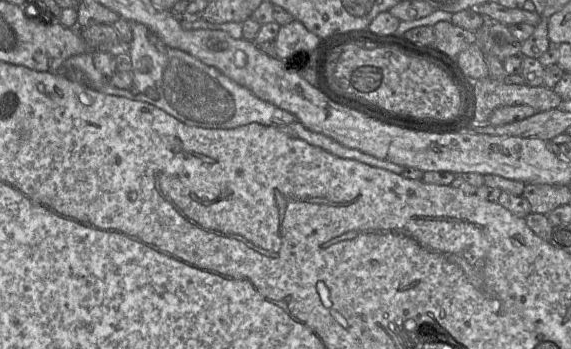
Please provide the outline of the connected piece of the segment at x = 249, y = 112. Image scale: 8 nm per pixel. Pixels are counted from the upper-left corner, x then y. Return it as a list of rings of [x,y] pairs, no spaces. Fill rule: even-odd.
[[[135,21],[128,22],[133,38],[124,48],[129,53],[132,63],[133,84],[130,89],[119,89],[111,85],[108,78],[95,68],[91,52],[70,57],[65,61],[63,69],[78,70],[87,78],[91,84],[90,88],[100,93],[149,103],[192,127],[232,129],[259,123],[284,131],[344,160],[357,161],[398,175],[408,167],[344,146],[324,134],[309,130],[295,115],[259,99],[250,90],[237,84],[215,67],[204,64],[182,50],[169,47],[145,25]]]

